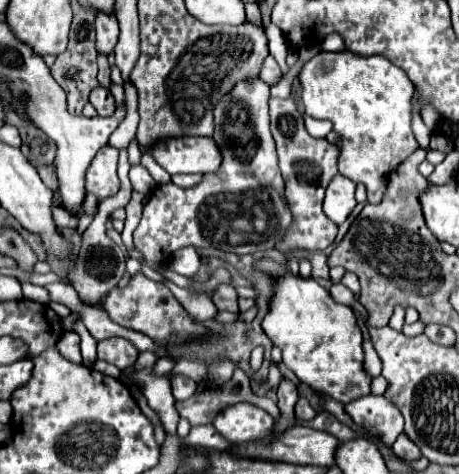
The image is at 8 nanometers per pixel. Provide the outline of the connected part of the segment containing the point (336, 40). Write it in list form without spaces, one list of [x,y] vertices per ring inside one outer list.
[[[332,33],[322,41],[321,49],[327,52],[339,52],[345,50],[345,44],[338,33]]]

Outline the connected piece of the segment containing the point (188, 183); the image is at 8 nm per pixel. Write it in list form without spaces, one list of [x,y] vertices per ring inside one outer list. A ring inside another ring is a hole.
[[[173,175],[171,181],[175,185],[179,185],[179,187],[193,187],[193,185],[197,185],[201,181],[201,177],[203,175]]]

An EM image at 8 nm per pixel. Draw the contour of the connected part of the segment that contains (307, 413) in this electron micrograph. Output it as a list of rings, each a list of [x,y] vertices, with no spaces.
[[[299,399],[297,401],[297,405],[295,405],[295,417],[299,419],[299,421],[311,421],[311,419],[315,419],[315,409],[309,405],[309,401],[307,399]]]

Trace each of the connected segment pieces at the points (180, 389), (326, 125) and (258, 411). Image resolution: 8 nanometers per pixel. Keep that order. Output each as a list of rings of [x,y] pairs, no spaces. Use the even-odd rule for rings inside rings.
[[[171,375],[169,377],[171,381],[171,387],[173,387],[173,395],[177,401],[183,401],[183,399],[189,399],[195,391],[197,391],[197,383],[185,375]]]
[[[305,115],[305,125],[307,125],[307,131],[313,135],[313,137],[327,137],[327,133],[331,131],[331,123],[329,121],[317,121],[309,115]]]
[[[235,403],[215,417],[213,427],[231,443],[249,443],[271,435],[273,423],[275,419],[261,407]]]

